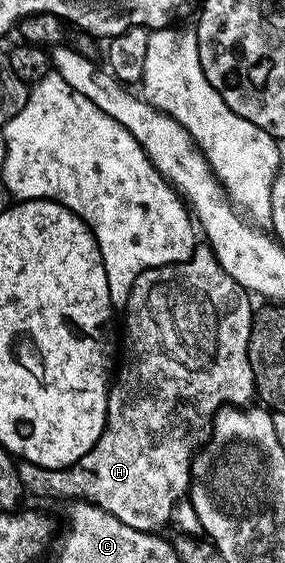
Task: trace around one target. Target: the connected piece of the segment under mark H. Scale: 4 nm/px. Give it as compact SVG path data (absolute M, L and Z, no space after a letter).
M200 243L196 246L195 253L188 261L179 261L173 265L163 265L162 267L154 267L142 271L142 275L138 275L138 279L134 279L134 287L130 291L130 299L127 305L122 310L124 316L124 358L120 361L120 370L115 370L114 380L111 382L108 391L108 418L104 424L102 435L98 439L98 443L94 443L94 447L90 447L90 451L86 451L86 455L82 455L82 459L78 459L73 465L68 466L67 469L43 469L29 461L20 461L17 464L16 470L18 471L18 479L22 479L22 487L25 494L31 495L33 493L36 497L72 497L68 499L79 499L82 501L90 501L92 504L102 507L110 515L114 515L114 519L122 519L122 523L126 523L126 527L134 527L134 531L146 531L147 533L155 533L163 530L163 525L166 526L171 522L171 512L174 511L174 505L186 497L192 484L192 458L196 456L198 450L203 446L211 428L212 418L218 409L225 407L244 407L249 404L248 400L253 400L256 397L256 384L254 383L254 371L250 367L250 359L248 358L248 344L250 343L250 327L252 326L252 314L254 312L254 304L252 305L253 298L250 296L247 289L244 289L234 279L230 279L230 275L226 275L224 268L218 263L218 259L212 253L212 248L207 243Z

